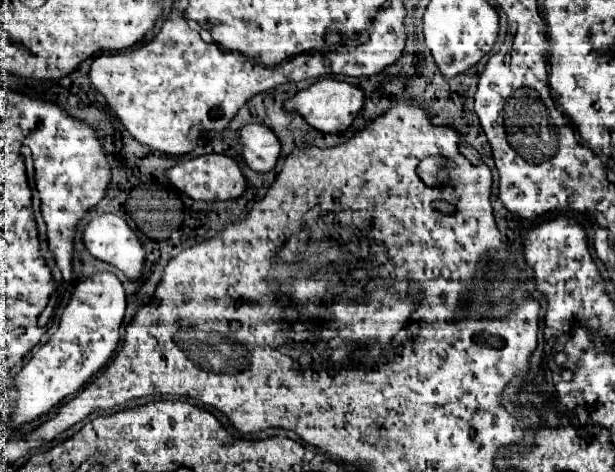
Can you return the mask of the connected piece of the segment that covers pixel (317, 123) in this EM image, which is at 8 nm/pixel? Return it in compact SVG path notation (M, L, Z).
M320 80L312 84L310 88L298 92L286 104L288 110L300 112L310 126L314 126L316 130L328 132L328 134L348 130L354 118L358 116L358 112L362 110L362 106L364 106L364 92L360 92L360 88L356 86L350 86L348 82L338 82L338 80Z

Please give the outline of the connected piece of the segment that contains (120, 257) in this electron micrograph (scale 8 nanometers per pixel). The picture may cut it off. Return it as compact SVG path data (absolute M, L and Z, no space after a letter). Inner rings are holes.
M114 214L96 216L84 230L84 244L94 258L116 266L118 270L124 272L124 276L128 280L134 282L140 278L140 272L146 262L146 252L144 252L144 246L140 244L140 238L136 236L136 232L128 226L128 222L124 218L114 216Z

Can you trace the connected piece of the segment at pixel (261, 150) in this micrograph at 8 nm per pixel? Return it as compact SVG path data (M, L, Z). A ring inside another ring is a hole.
M248 124L240 130L242 156L256 172L270 172L280 156L278 136L262 124Z

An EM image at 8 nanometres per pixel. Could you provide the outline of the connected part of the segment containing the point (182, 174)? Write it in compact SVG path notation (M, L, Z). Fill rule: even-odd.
M204 154L192 160L184 160L168 170L170 182L194 200L234 200L246 190L246 178L236 160L224 154Z

